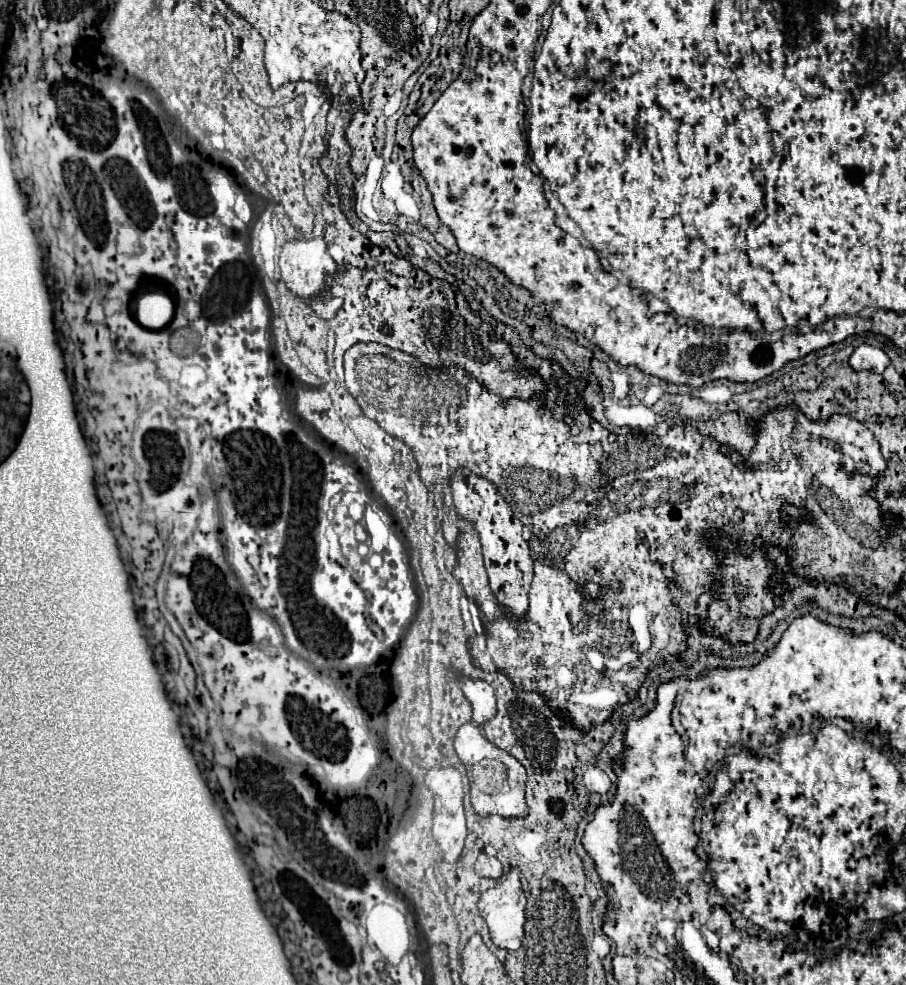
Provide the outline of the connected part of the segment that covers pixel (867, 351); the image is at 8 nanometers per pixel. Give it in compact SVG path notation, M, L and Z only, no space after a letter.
M866 344L858 346L858 348L850 354L848 362L850 362L850 366L852 366L854 370L872 370L872 372L876 372L876 374L882 374L884 368L890 364L890 360L888 360L888 356L884 354L884 350L880 350L880 348L876 348L876 346L866 346Z

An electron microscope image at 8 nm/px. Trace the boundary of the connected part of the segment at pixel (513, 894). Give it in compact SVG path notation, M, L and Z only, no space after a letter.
M508 874L498 886L486 890L478 902L480 914L490 928L494 946L518 950L524 940L526 896L518 874Z

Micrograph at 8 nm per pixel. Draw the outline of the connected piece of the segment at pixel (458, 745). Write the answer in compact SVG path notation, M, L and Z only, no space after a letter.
M464 734L464 742L454 742L458 758L464 762L470 778L470 796L472 806L478 814L498 814L504 818L524 818L528 814L528 806L524 800L524 786L528 774L524 766L512 758L506 750L500 750L496 744L482 738L468 738Z

